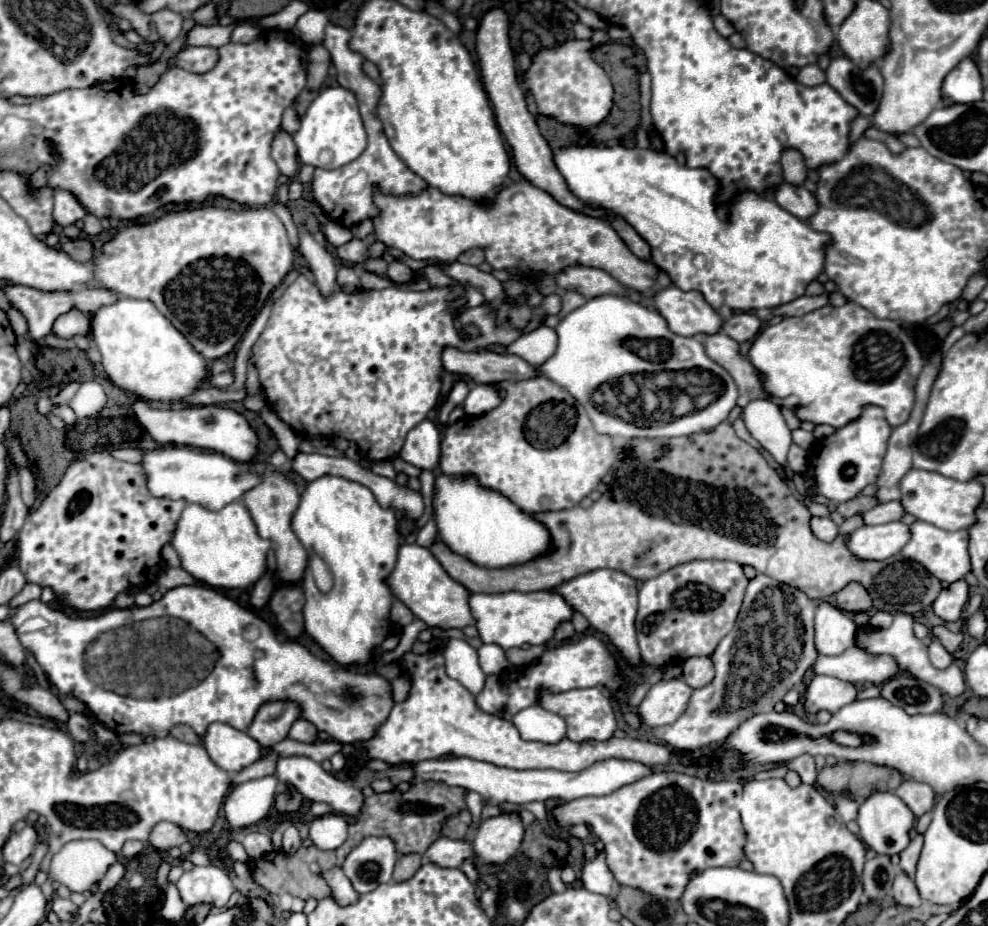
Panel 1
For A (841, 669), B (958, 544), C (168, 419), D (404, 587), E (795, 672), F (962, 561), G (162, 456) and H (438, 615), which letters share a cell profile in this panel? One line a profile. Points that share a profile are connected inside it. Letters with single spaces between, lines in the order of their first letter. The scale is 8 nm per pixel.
A
B F
C
D H
E
G

